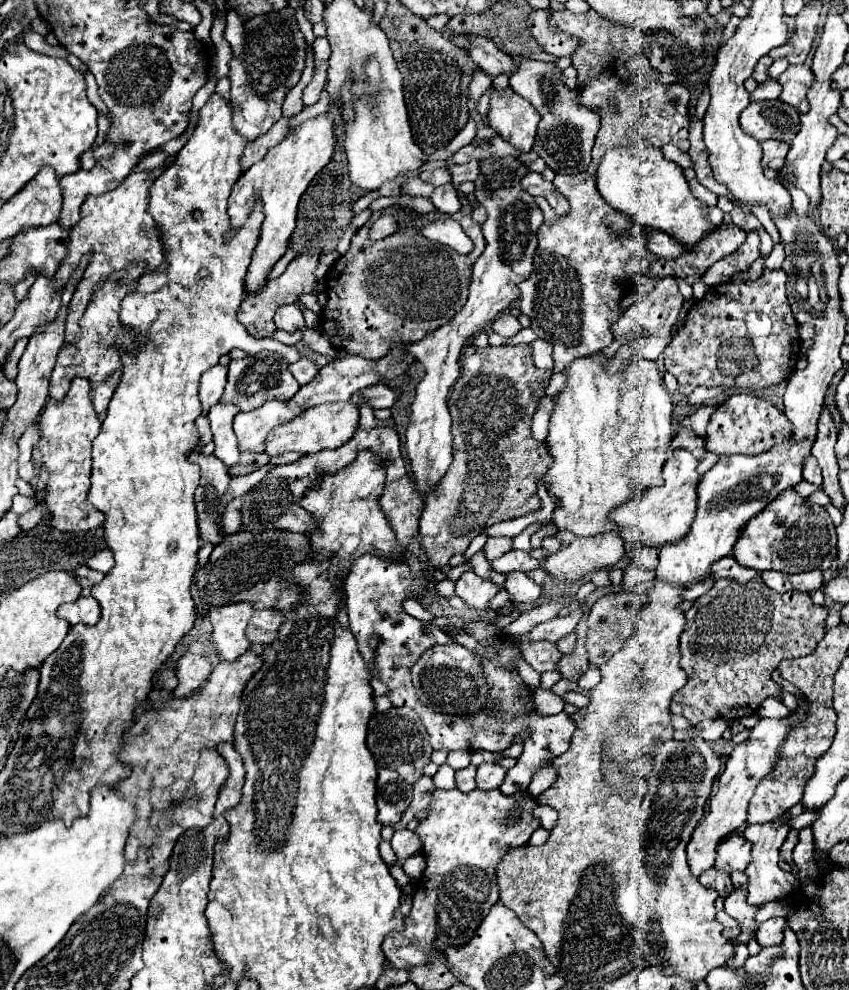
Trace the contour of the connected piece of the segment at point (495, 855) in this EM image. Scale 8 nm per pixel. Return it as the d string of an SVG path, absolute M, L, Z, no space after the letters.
M458 788L454 790L436 790L432 804L430 804L430 814L428 818L418 826L418 836L424 842L422 856L426 858L426 870L422 872L420 886L414 894L414 906L408 918L404 918L404 932L392 932L386 938L386 958L392 962L396 968L410 970L410 966L424 964L426 962L426 952L428 948L442 948L446 946L462 946L466 944L484 916L490 912L490 908L498 902L500 898L500 886L496 886L496 866L502 862L504 854L510 848L526 846L532 832L540 826L540 820L534 818L534 808L538 806L538 798L534 798L528 790L522 790L518 794L502 794L500 790L472 790L472 792L460 792Z

